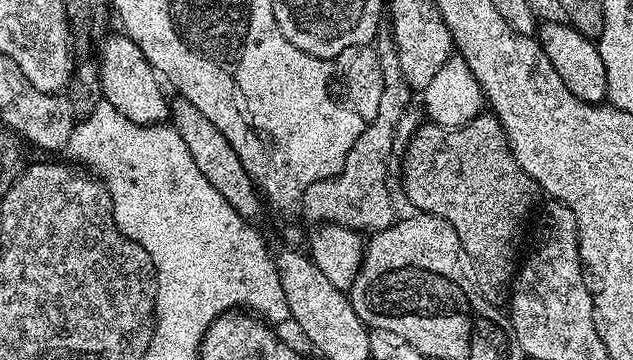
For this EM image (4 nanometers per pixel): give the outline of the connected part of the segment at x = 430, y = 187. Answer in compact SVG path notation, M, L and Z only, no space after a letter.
M480 114L463 128L443 128L440 124L427 122L408 140L411 141L408 142L407 153L403 156L403 192L407 195L408 202L412 204L412 209L445 218L445 222L449 222L449 226L457 230L457 238L464 253L472 265L475 263L479 267L474 269L473 279L481 298L485 298L490 304L502 305L508 295L509 285L517 275L527 219L530 218L531 211L533 216L540 203L539 183L529 178L525 170L521 170L509 146L505 130L493 114Z

